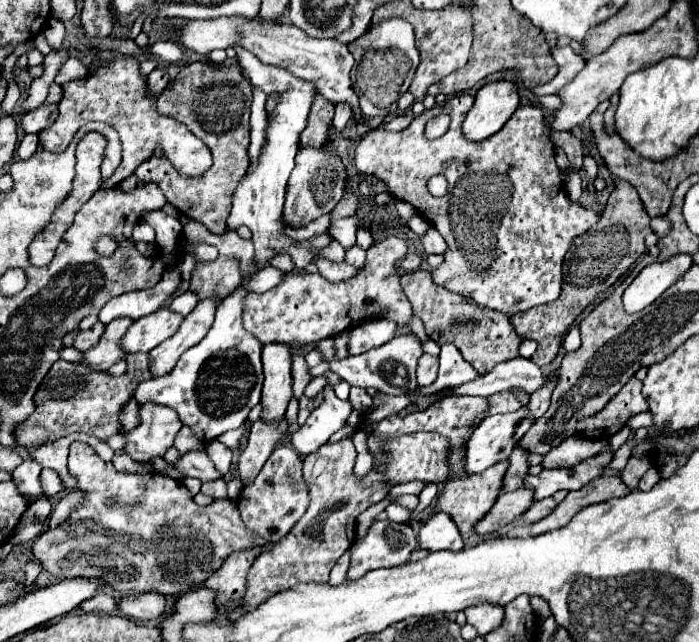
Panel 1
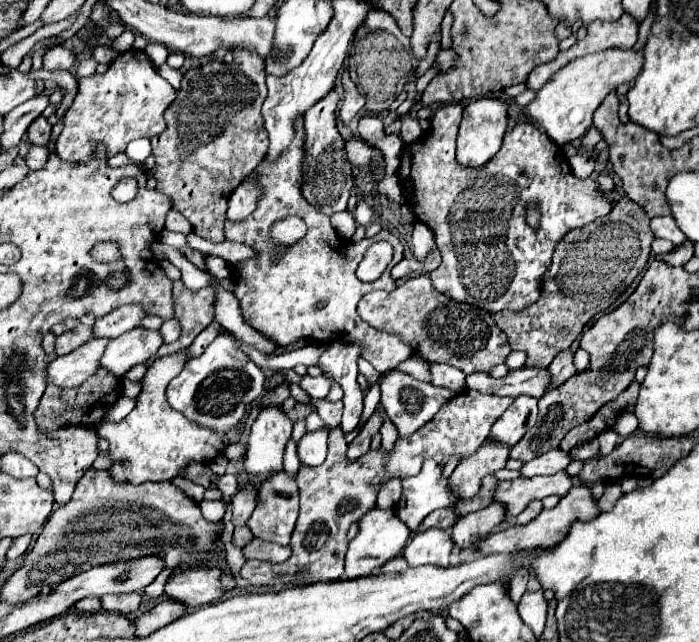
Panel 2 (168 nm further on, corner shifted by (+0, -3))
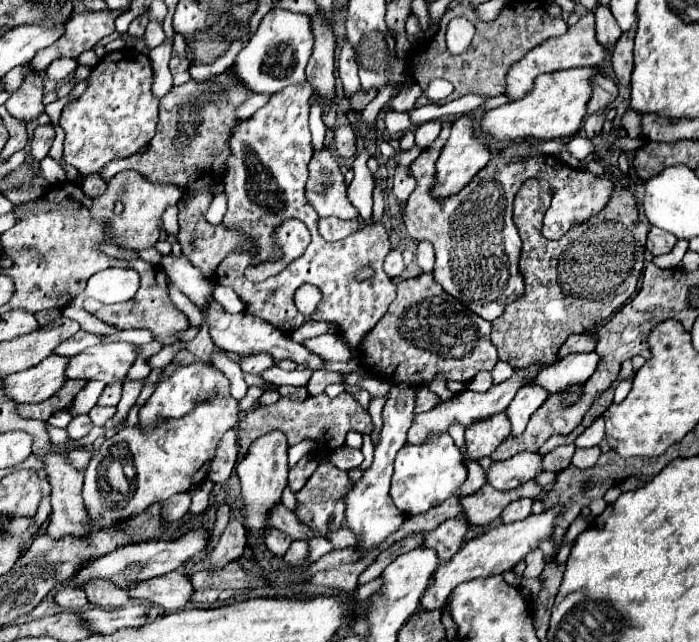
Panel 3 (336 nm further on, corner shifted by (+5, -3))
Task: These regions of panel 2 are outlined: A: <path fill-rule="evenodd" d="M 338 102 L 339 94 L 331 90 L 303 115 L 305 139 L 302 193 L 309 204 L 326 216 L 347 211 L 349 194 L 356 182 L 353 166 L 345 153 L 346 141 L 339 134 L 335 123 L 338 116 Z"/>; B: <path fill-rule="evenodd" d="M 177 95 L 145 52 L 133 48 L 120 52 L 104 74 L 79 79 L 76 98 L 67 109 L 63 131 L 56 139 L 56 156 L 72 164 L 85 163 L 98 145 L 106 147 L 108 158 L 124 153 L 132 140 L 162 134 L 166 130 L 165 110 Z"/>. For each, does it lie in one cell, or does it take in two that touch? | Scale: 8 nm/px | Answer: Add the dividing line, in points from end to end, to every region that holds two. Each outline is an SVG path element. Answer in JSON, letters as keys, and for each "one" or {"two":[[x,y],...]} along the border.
{"A":"one","B":"one"}

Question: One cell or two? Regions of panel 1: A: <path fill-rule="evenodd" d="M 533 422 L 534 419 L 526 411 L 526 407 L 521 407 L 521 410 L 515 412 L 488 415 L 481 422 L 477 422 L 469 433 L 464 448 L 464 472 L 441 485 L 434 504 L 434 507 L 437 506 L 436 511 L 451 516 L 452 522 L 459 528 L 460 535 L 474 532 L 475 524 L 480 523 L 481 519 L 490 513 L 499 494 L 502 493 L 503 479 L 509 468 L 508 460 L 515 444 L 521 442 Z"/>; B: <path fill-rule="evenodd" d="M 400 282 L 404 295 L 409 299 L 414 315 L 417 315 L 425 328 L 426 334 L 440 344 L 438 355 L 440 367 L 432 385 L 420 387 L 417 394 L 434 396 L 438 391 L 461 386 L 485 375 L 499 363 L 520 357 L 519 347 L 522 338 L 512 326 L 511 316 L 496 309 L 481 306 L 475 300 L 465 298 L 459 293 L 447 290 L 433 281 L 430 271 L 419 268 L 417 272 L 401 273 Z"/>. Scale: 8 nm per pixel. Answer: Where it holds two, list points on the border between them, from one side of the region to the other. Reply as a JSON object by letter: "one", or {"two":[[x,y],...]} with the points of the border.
{"A":{"two":[[507,461],[499,461],[478,472],[464,472]]},"B":{"two":[[440,345],[444,342],[452,342],[478,375]]}}

